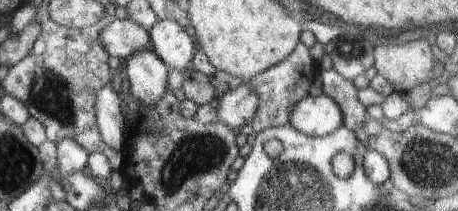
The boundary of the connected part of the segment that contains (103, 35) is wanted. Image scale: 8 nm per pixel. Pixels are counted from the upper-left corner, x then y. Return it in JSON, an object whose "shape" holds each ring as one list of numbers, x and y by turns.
{"shape":[[114,17,99,34,97,42,110,57,127,58,137,50,150,48,148,31,129,19]]}

